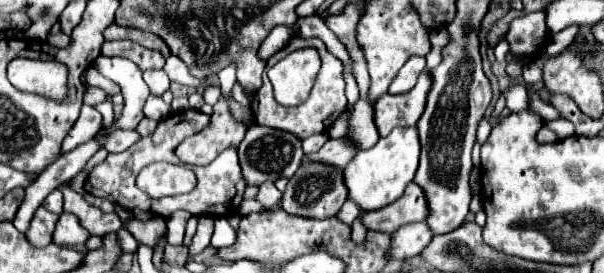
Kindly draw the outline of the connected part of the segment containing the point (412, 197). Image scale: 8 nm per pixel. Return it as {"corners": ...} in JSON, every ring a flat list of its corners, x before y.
{"corners":[[412,182,404,190,404,196,396,200,396,204,388,204,388,208,380,208,380,212,366,212,362,216,362,222,366,228,392,234,404,224,422,222,426,218,428,218,426,194,416,182]]}

